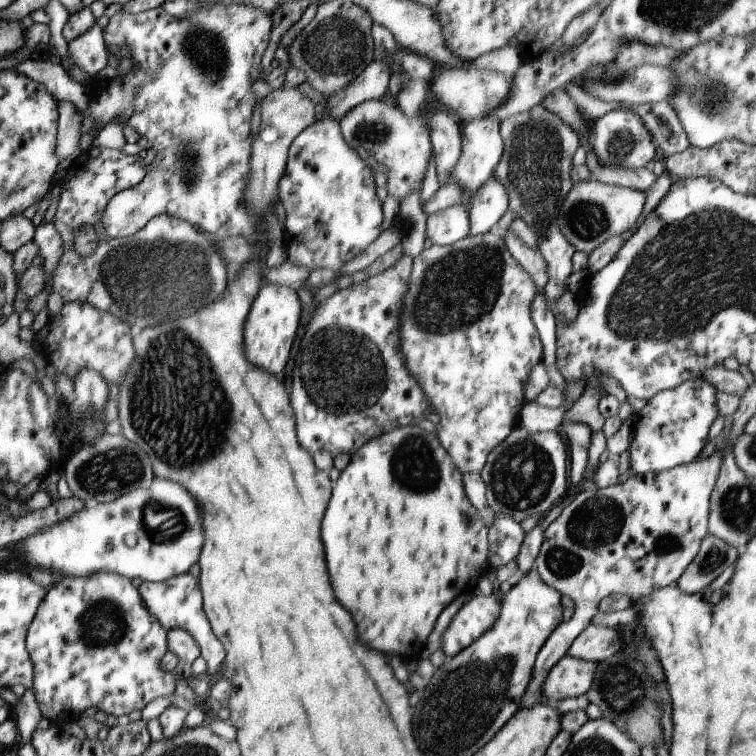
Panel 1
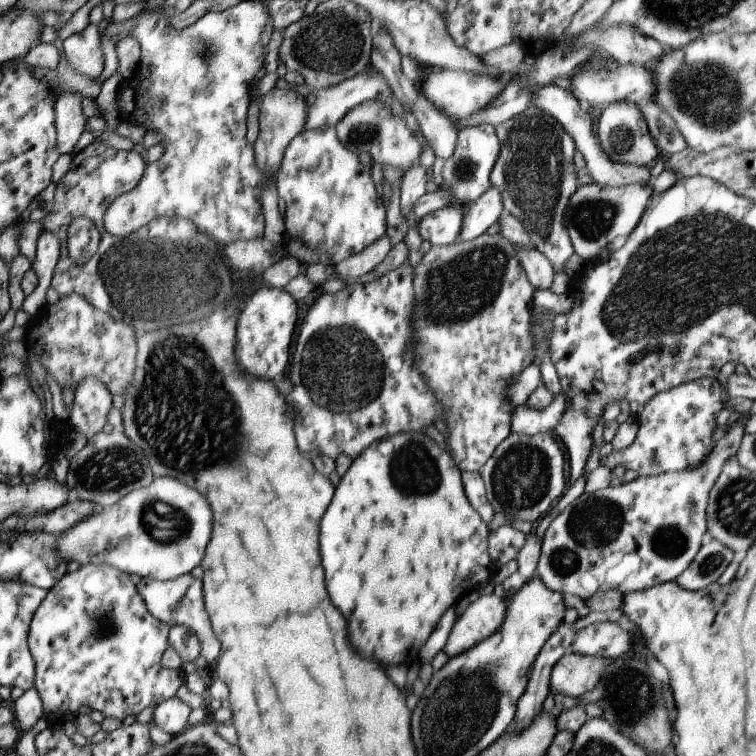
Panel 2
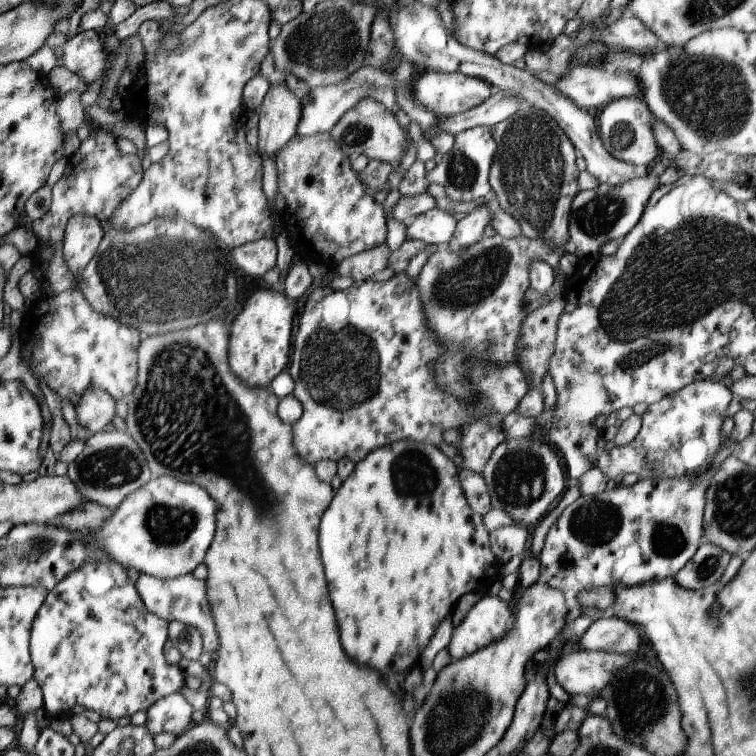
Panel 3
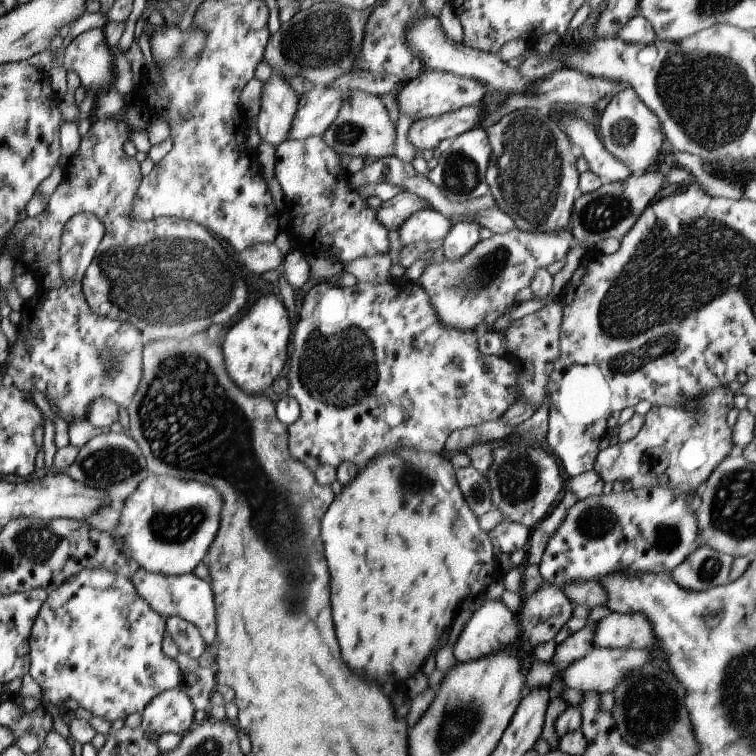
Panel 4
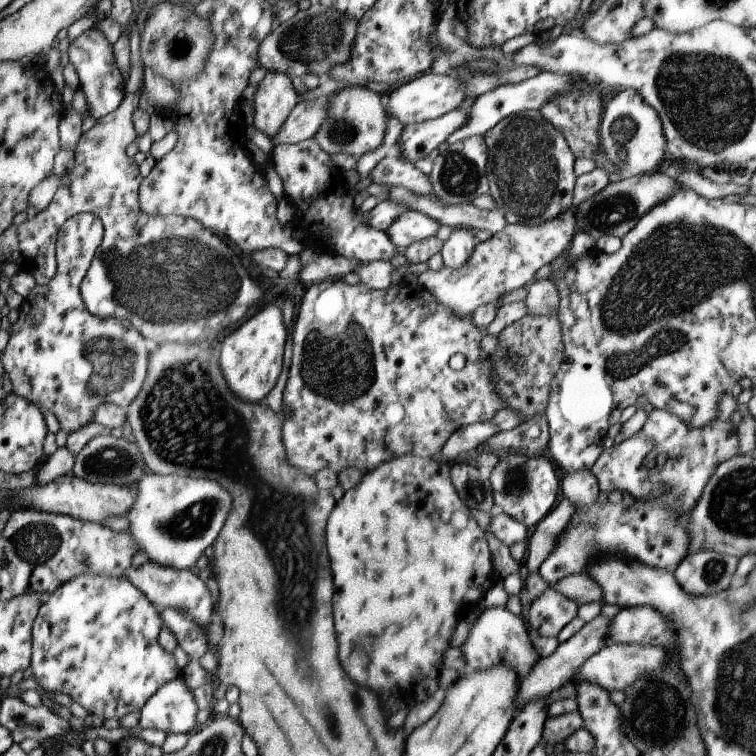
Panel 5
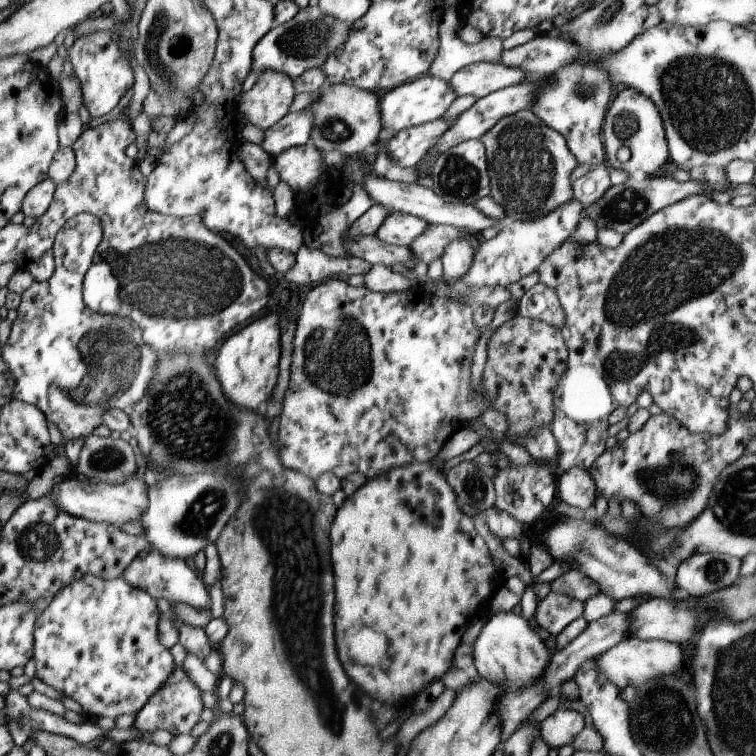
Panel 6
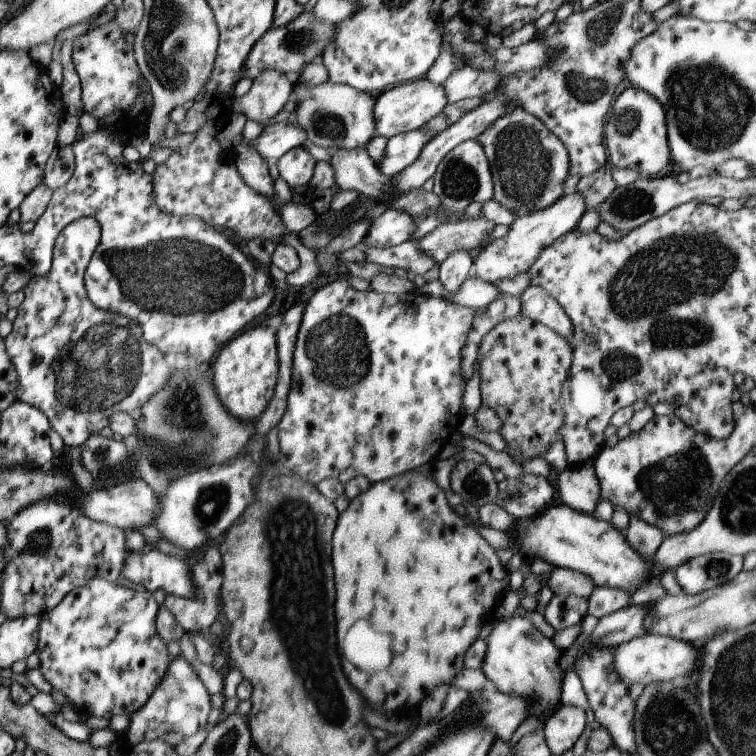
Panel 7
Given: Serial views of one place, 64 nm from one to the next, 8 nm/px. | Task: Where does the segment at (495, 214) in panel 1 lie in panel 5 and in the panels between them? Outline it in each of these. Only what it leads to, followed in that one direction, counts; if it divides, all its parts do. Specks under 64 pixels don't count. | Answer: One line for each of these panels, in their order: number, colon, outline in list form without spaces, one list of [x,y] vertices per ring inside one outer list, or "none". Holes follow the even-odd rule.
2: [[[489,188],[481,198],[465,208],[461,230],[455,242],[471,242],[485,234],[485,230],[501,218],[503,202],[497,188]]]
3: [[[491,204],[479,206],[469,216],[459,220],[455,226],[455,232],[447,242],[447,252],[455,254],[479,242],[483,238],[483,228],[489,224],[489,220],[491,220]]]
4: [[[461,220],[451,226],[449,234],[441,240],[443,242],[443,256],[445,260],[457,262],[469,254],[469,250],[479,242],[479,224],[473,220]]]
5: [[[453,230],[453,234],[443,242],[441,248],[441,258],[443,258],[443,268],[449,270],[459,270],[465,266],[469,256],[473,254],[477,246],[475,232],[471,230]]]

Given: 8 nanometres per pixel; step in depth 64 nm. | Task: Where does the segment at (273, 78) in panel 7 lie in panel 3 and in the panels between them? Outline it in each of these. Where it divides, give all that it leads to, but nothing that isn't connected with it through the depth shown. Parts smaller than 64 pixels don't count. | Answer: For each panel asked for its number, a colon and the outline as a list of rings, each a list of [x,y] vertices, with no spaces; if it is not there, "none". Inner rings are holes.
3: [[[285,84],[269,86],[259,110],[257,152],[259,156],[277,156],[281,148],[297,134],[301,100]]]
4: [[[271,76],[263,82],[259,102],[259,114],[255,122],[259,138],[277,148],[287,140],[299,98],[283,76]]]
5: [[[267,72],[253,94],[253,126],[269,140],[279,134],[279,128],[299,104],[299,96],[291,86],[291,78],[279,72]]]
6: [[[261,72],[253,88],[241,92],[237,110],[245,122],[259,126],[263,132],[287,116],[287,108],[295,96],[291,78],[283,72]]]

